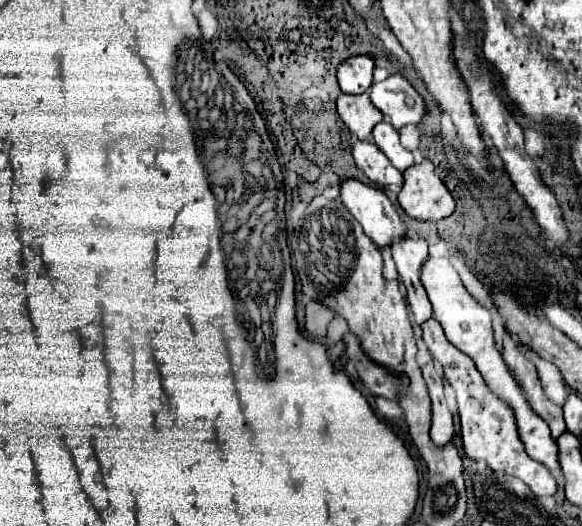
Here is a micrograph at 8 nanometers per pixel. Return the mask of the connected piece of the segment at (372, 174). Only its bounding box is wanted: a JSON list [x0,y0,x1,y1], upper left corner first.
[352,141,402,187]

